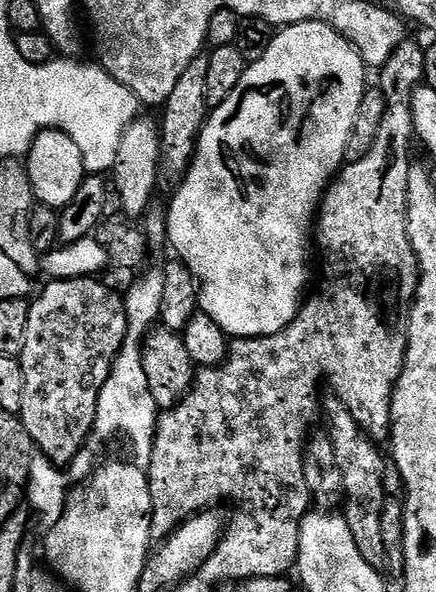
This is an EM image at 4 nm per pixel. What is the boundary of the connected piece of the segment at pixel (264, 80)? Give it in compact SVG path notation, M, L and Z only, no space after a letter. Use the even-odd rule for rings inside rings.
M318 20L306 21L305 23L295 23L289 27L276 31L274 41L270 41L270 49L266 49L264 54L258 61L248 64L248 67L242 73L242 81L238 81L238 85L234 89L234 93L230 93L230 97L226 97L226 101L222 101L222 105L211 108L208 120L204 122L204 127L200 131L200 137L196 140L196 156L192 159L190 169L184 174L184 179L180 182L180 186L175 188L172 199L172 204L167 204L167 224L168 224L168 240L170 247L177 251L182 262L192 271L197 283L199 283L199 310L206 312L210 317L214 317L214 321L218 321L221 329L230 337L237 339L257 339L259 335L273 335L278 333L284 327L289 327L292 320L296 318L296 312L302 306L302 300L305 298L306 290L304 286L308 283L308 250L313 250L314 247L314 224L318 219L318 212L320 210L320 201L324 197L324 192L328 190L333 179L336 178L341 167L345 166L346 156L348 154L348 142L352 136L352 130L356 124L358 117L358 105L362 101L366 84L364 84L364 74L366 68L364 66L364 58L356 51L356 47L350 42L346 41L346 37L342 37L342 33L335 31L330 25L320 23Z

